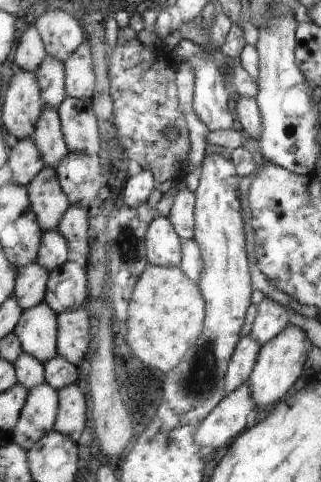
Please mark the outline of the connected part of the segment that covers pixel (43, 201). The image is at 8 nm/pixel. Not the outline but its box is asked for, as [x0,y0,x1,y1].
[27,167,71,231]

